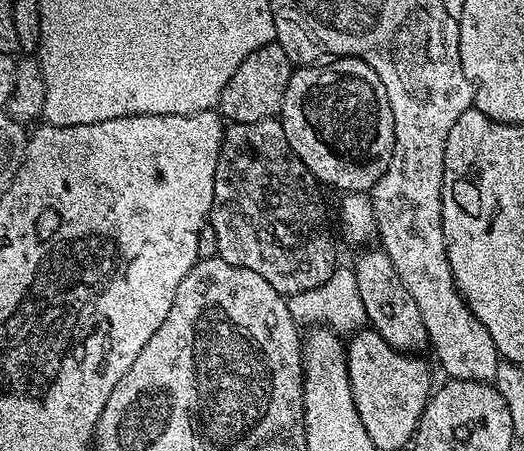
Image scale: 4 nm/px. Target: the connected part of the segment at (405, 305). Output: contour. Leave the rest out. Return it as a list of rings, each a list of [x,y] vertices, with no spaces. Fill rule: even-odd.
[[[374,247],[362,252],[355,263],[352,263],[352,268],[369,326],[376,330],[393,350],[401,353],[414,353],[422,345],[425,346],[428,334],[422,322],[422,313],[383,248]]]

